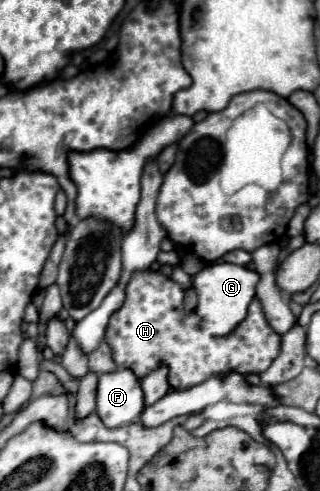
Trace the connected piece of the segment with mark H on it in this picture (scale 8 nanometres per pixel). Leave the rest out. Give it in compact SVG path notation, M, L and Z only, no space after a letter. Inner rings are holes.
M159 270L135 272L125 288L123 306L109 318L105 342L111 346L111 356L117 368L129 368L137 378L165 366L169 370L169 386L193 388L209 376L221 372L241 372L241 376L261 374L281 352L281 336L269 326L259 298L249 304L249 316L229 336L209 336L201 328L201 318L195 310L185 312L185 290L173 278Z

